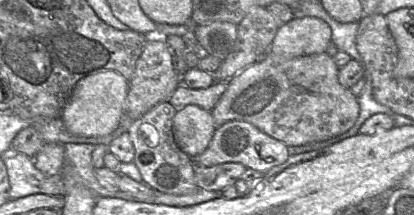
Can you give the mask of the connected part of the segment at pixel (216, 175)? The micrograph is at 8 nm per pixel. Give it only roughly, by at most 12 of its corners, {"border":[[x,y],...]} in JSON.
{"border":[[233,162],[195,166],[195,181],[206,191],[222,192],[245,172]]}

